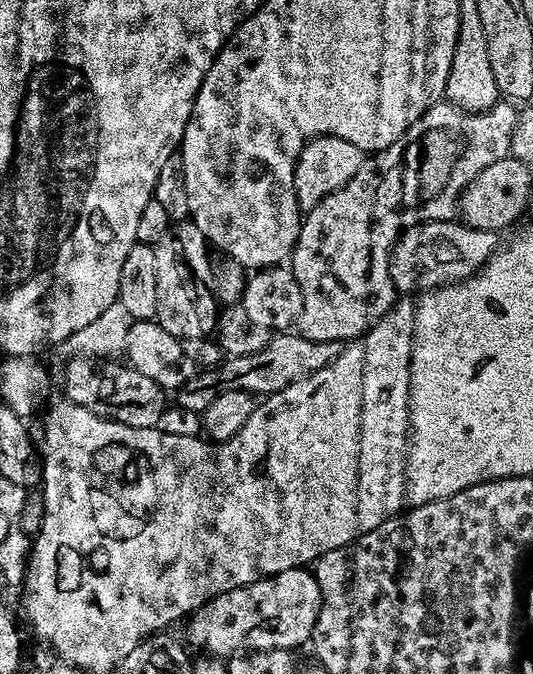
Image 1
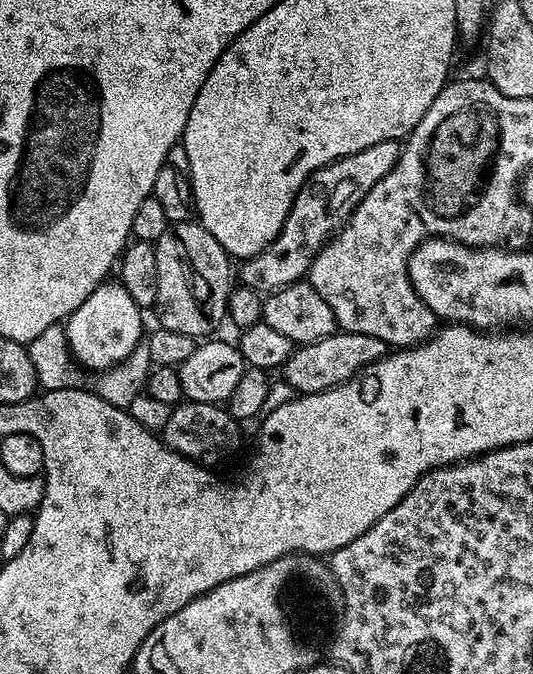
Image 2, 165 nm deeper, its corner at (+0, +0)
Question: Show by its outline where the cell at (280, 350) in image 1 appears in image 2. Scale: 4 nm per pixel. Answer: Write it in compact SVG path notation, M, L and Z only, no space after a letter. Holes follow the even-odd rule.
M337 330L318 342L301 344L291 354L282 369L282 379L292 387L293 393L309 396L337 388L352 376L357 376L366 366L381 360L390 351L382 338L370 338L370 334L354 334Z

